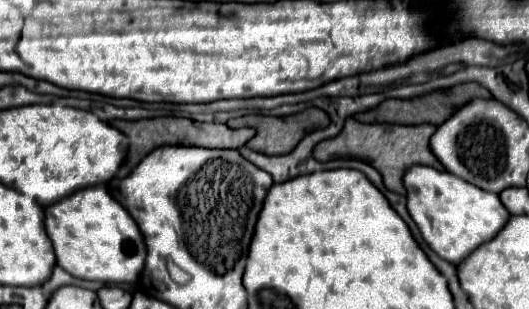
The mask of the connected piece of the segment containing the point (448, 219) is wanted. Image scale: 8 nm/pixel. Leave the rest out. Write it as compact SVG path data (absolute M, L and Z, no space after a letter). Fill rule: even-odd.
M413 165L405 171L403 185L407 191L407 211L419 227L421 237L441 259L455 265L481 243L493 239L509 219L497 193L483 191L447 171Z

